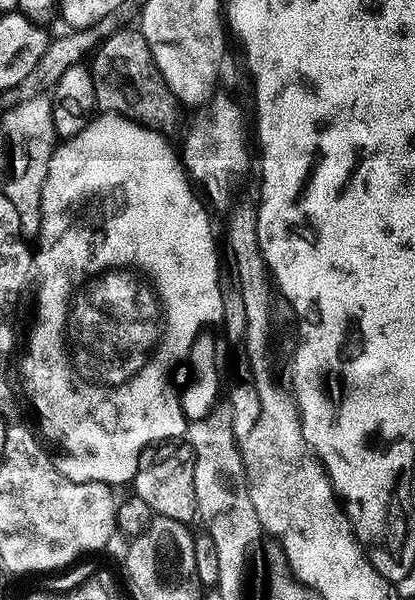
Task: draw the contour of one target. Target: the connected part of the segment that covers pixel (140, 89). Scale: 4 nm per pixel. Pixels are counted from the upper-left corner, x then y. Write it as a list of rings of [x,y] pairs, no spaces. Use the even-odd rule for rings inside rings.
[[[138,28],[117,31],[103,41],[93,53],[89,68],[99,109],[108,114],[124,116],[164,135],[174,135],[182,122],[183,107],[166,86],[153,60],[149,43]]]

